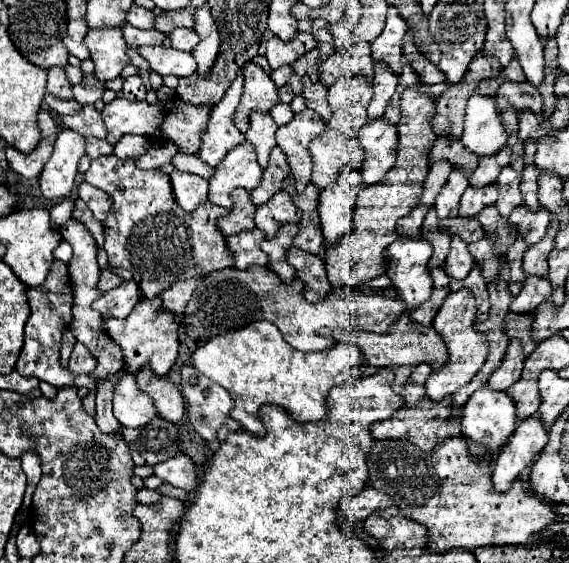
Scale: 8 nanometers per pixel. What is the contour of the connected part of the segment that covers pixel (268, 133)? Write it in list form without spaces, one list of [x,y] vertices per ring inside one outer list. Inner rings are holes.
[[[260,111],[250,113],[250,129],[244,133],[244,137],[248,143],[254,145],[256,155],[258,155],[258,165],[262,169],[268,163],[270,151],[276,147],[276,137],[274,137],[276,129],[278,125],[270,117],[270,113],[260,113]]]

